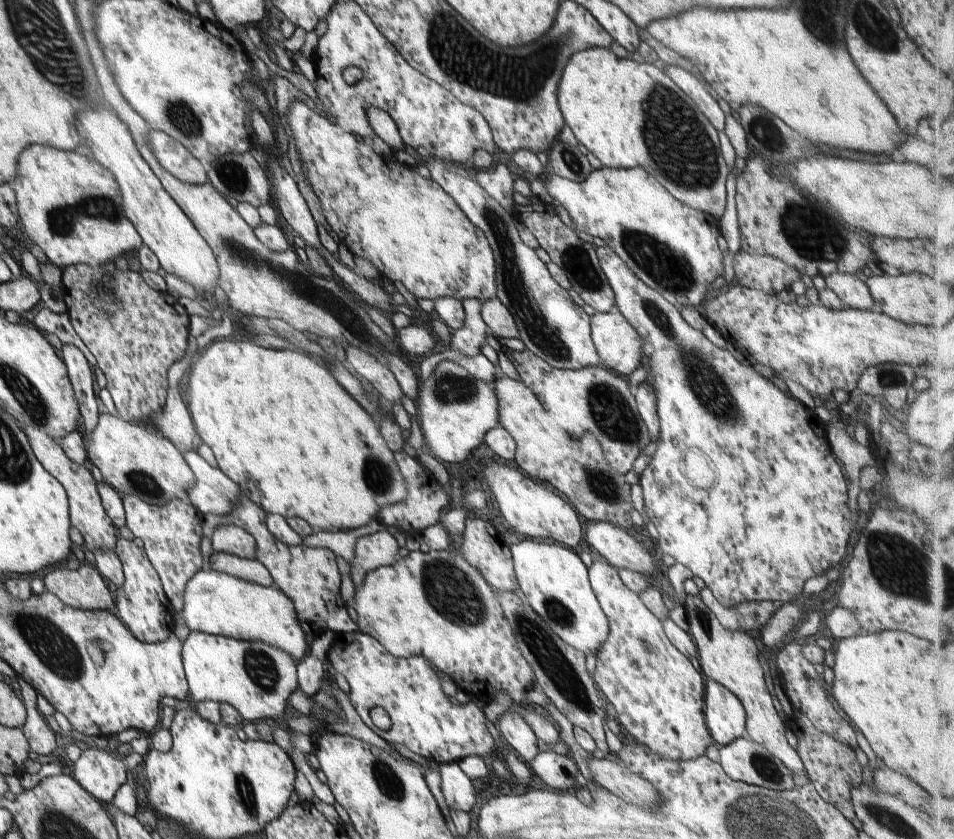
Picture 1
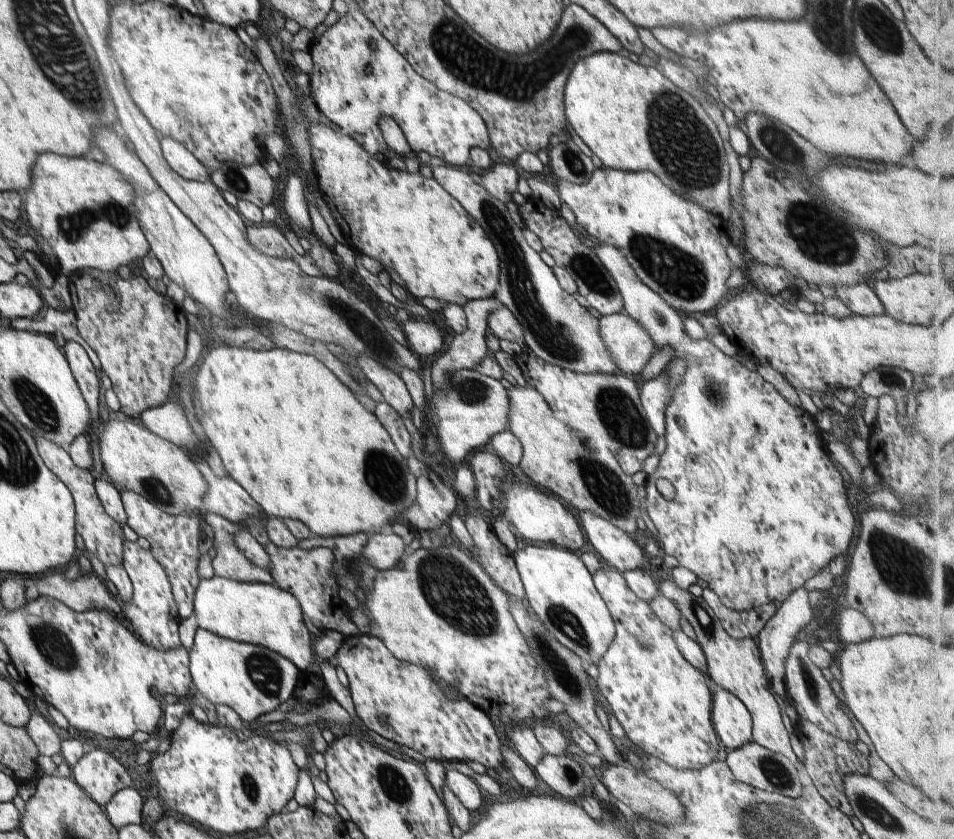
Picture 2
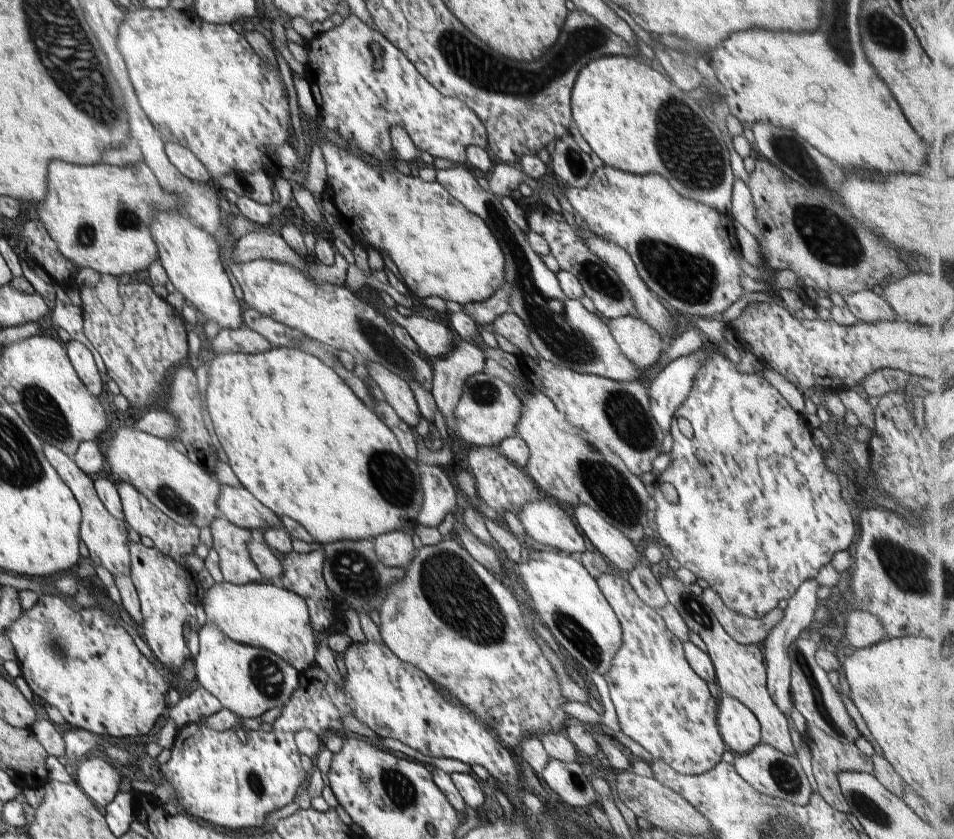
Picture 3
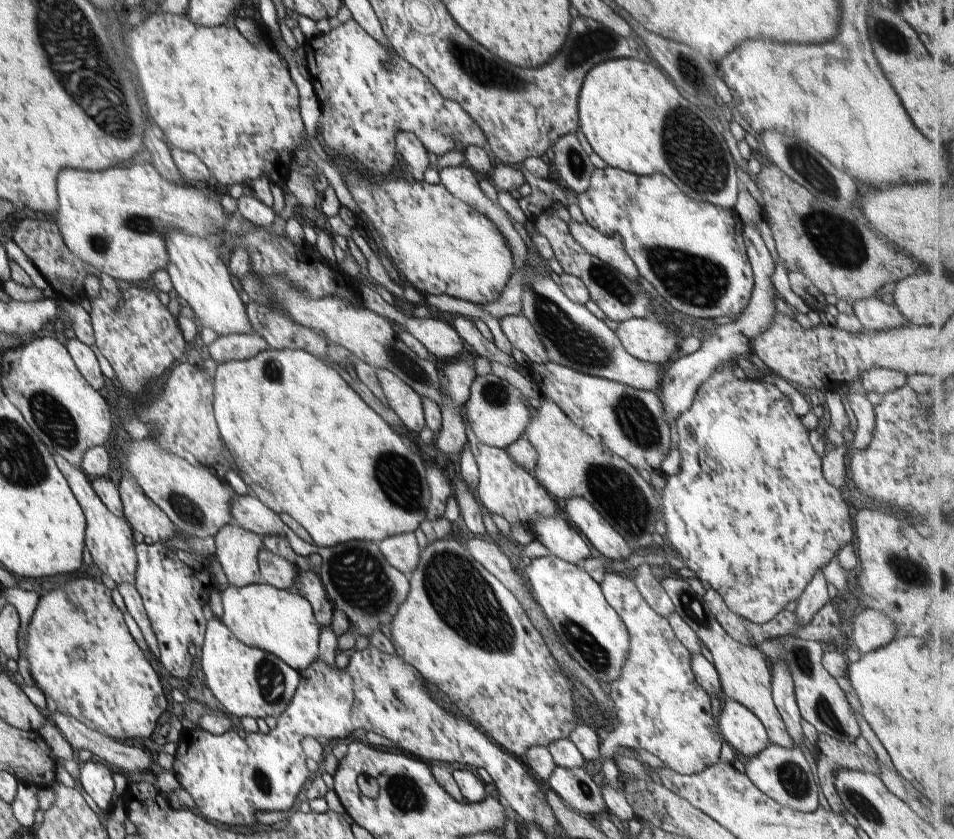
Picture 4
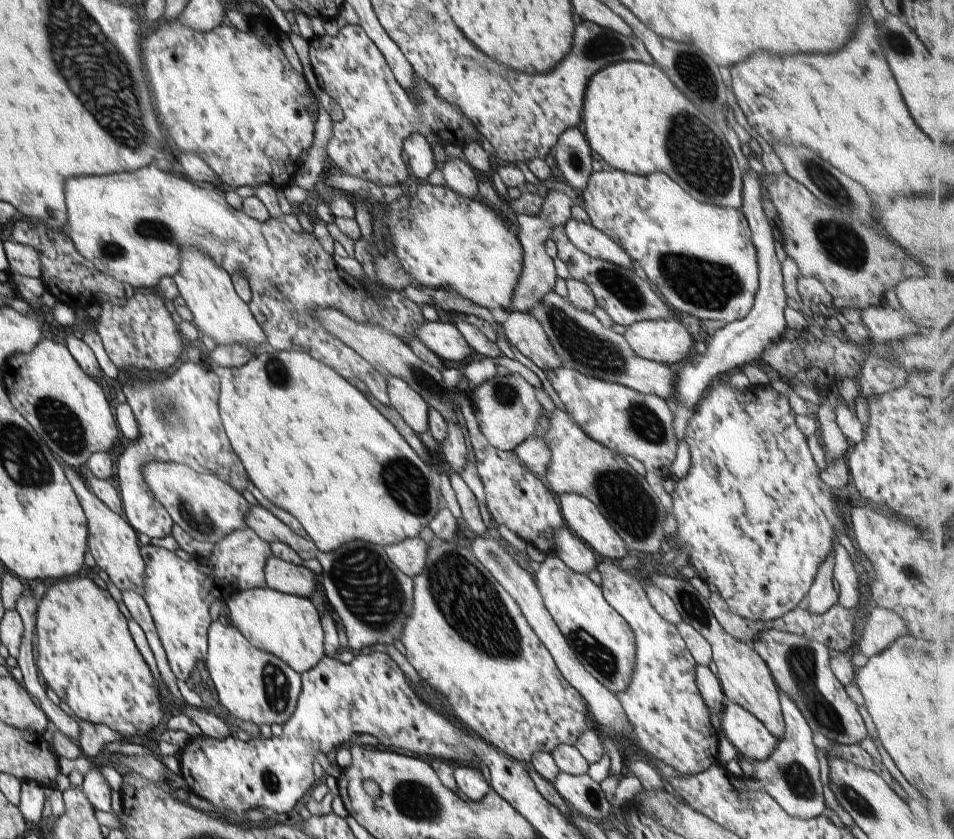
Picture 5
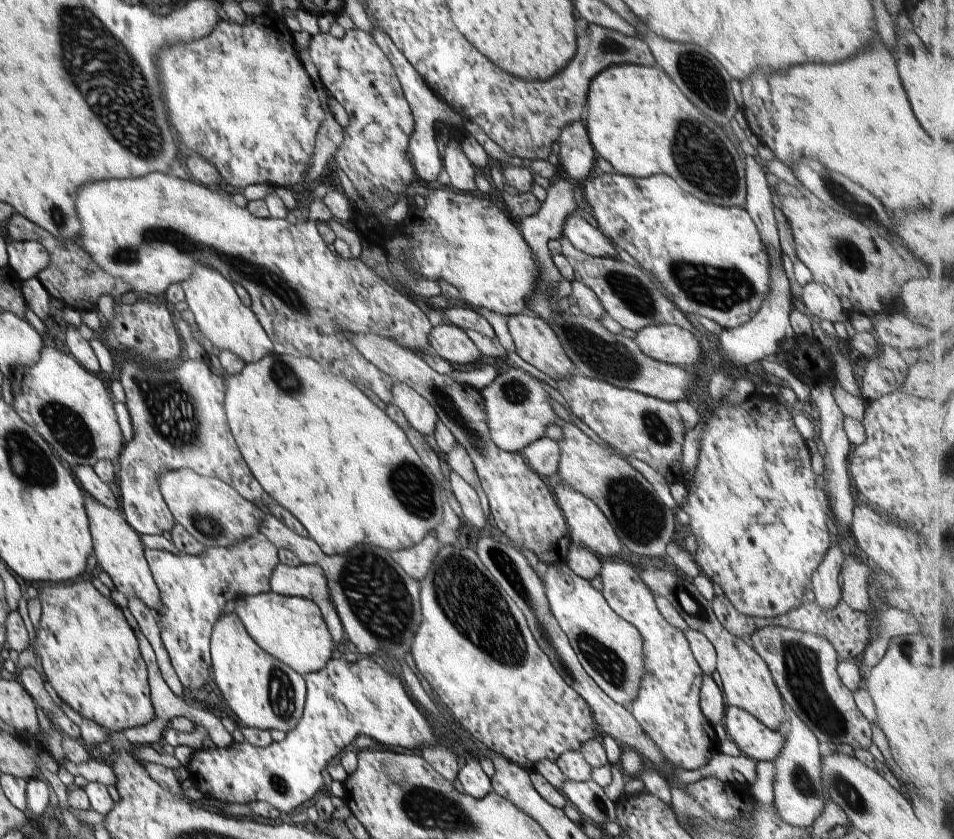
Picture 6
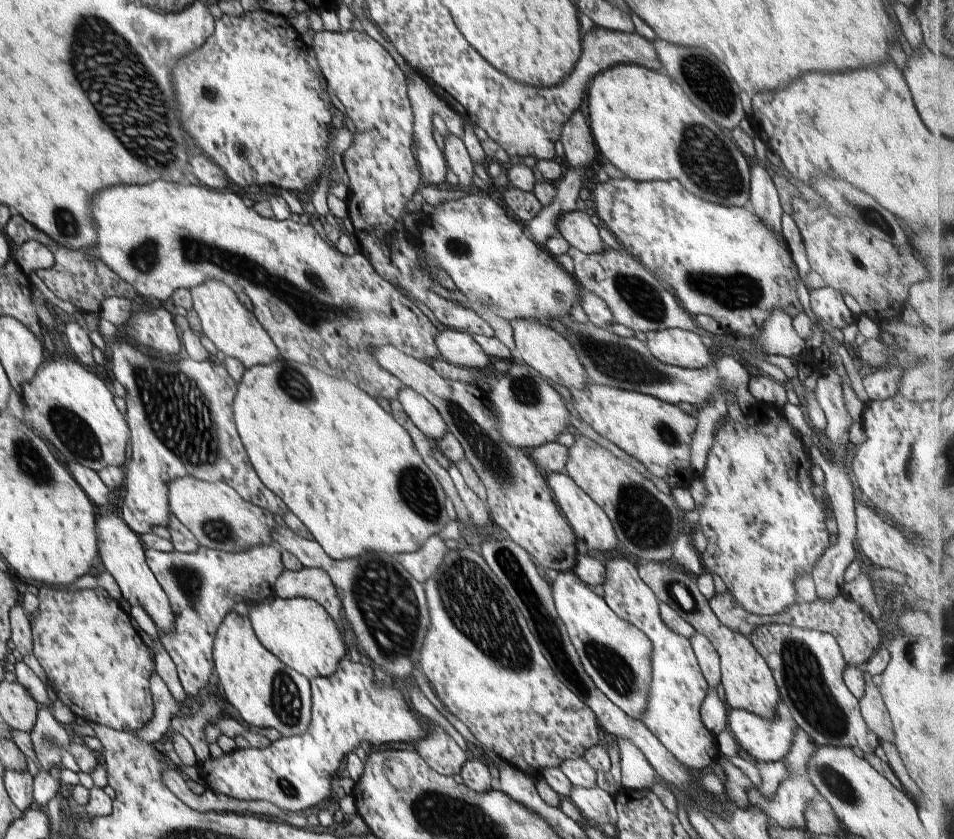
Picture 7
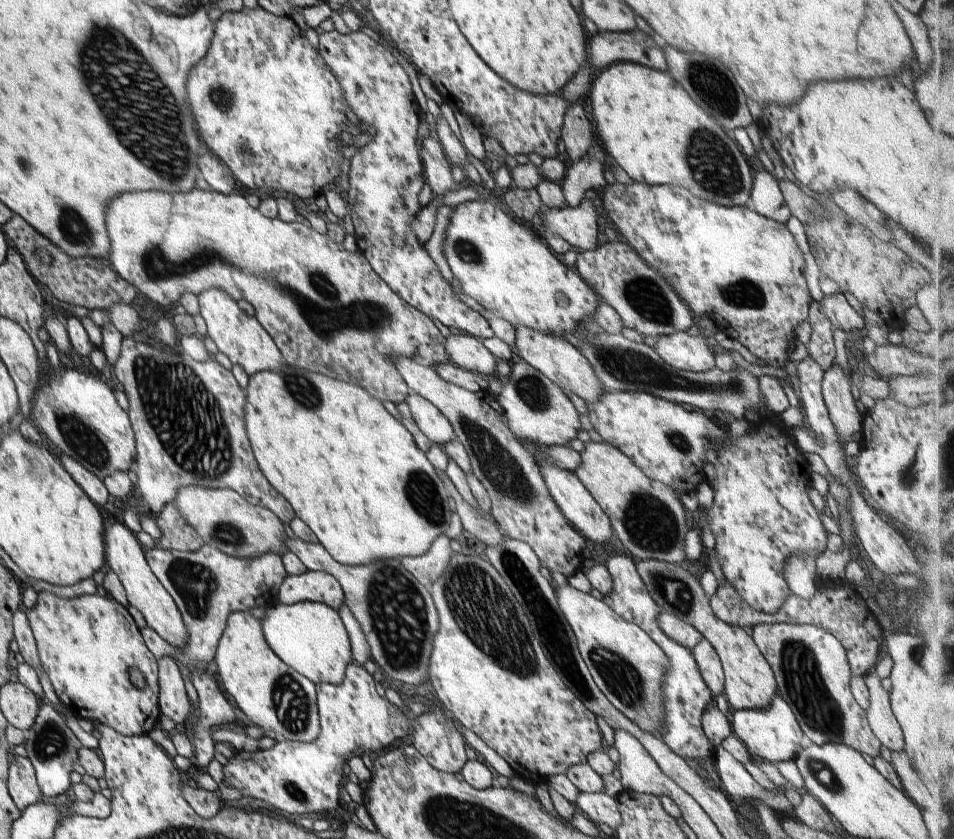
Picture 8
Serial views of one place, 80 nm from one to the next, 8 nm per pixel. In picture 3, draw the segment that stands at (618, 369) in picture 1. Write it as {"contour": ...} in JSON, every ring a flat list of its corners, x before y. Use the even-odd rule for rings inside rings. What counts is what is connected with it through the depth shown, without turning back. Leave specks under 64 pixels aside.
{"contour":[[638,317,604,318,614,342,630,360,642,370,649,369,664,352,666,341]]}

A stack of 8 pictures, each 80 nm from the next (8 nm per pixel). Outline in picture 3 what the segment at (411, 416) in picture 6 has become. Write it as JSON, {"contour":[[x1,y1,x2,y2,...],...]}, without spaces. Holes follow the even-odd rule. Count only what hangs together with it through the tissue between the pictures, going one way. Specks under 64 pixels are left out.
{"contour":[[366,362,365,365,370,378,384,394,385,401,408,426,416,427,420,422,421,413,414,394,410,390,410,385,400,376,387,370,382,364]]}

